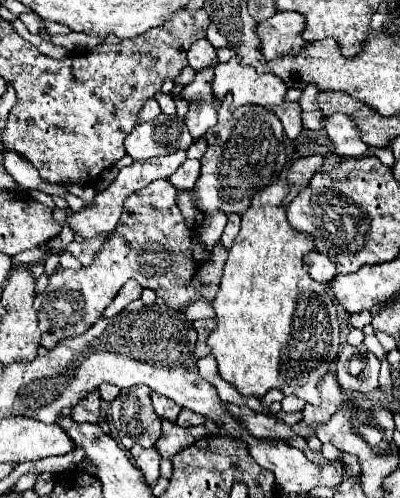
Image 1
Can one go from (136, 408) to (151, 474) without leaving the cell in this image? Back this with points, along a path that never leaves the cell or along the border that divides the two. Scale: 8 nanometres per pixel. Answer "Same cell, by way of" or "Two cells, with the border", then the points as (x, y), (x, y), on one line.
Two cells, with the border (127, 452), (135, 444), (140, 444), (145, 448), (155, 447)

